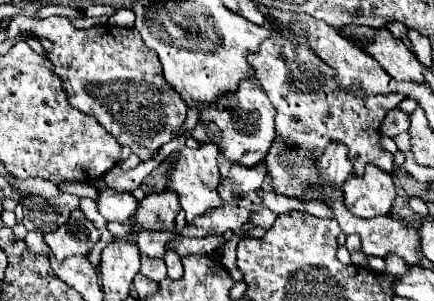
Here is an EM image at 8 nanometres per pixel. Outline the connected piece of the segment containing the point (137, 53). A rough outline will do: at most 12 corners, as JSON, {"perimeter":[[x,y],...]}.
{"perimeter":[[23,20],[69,104],[141,162],[187,106],[135,28]]}

